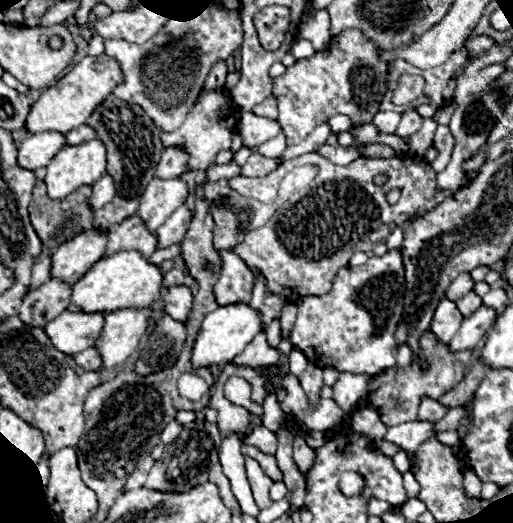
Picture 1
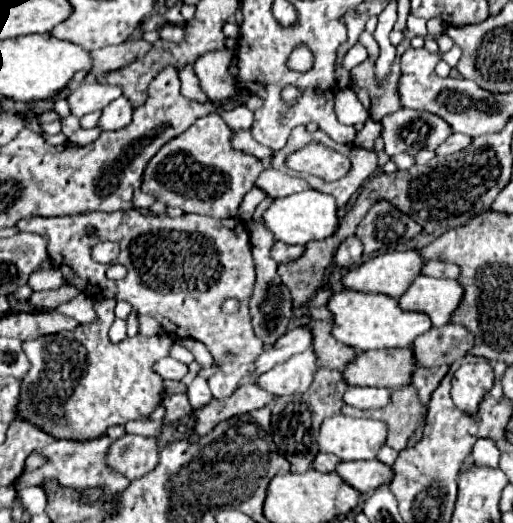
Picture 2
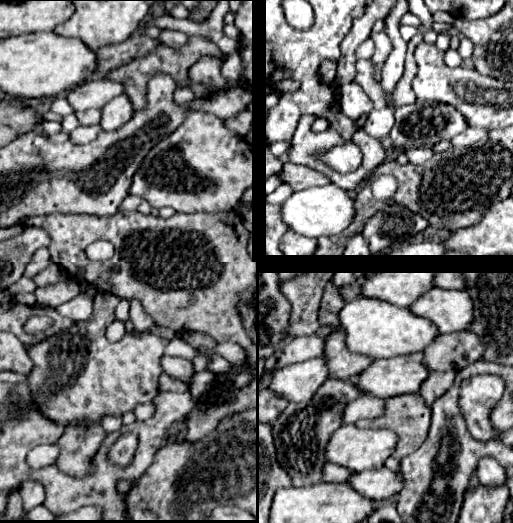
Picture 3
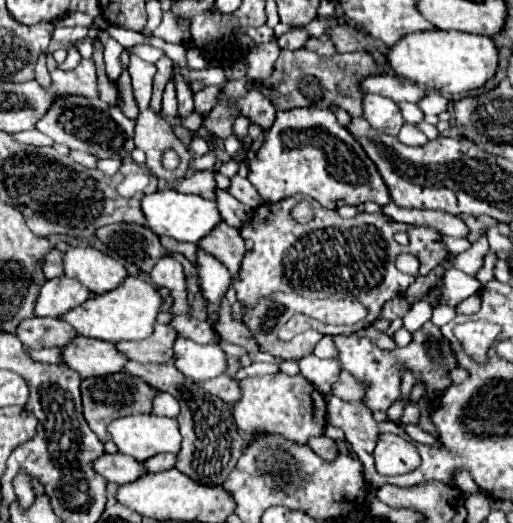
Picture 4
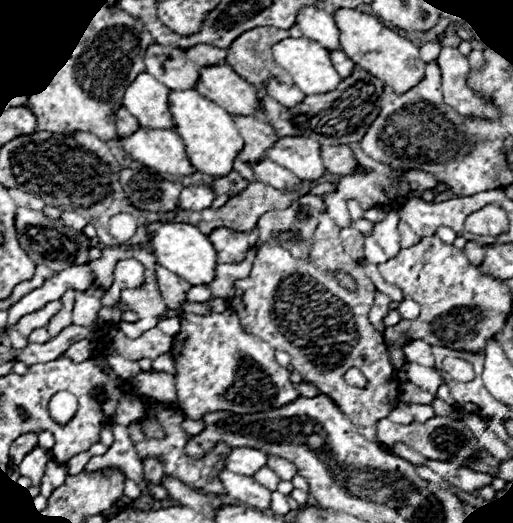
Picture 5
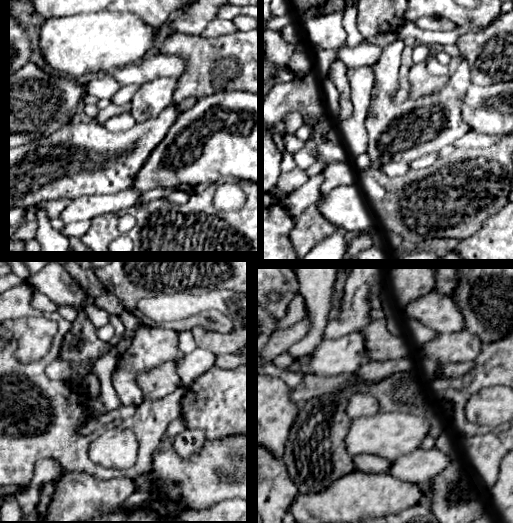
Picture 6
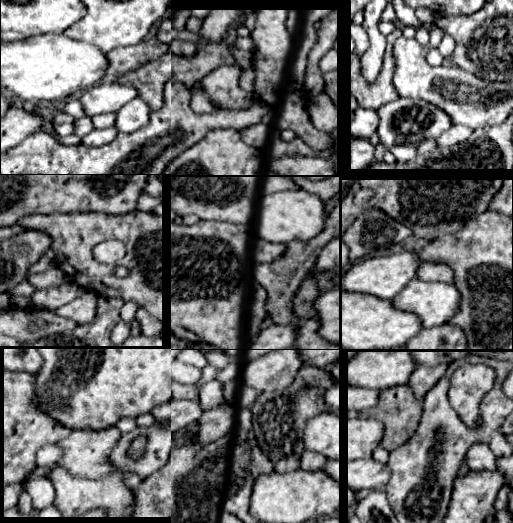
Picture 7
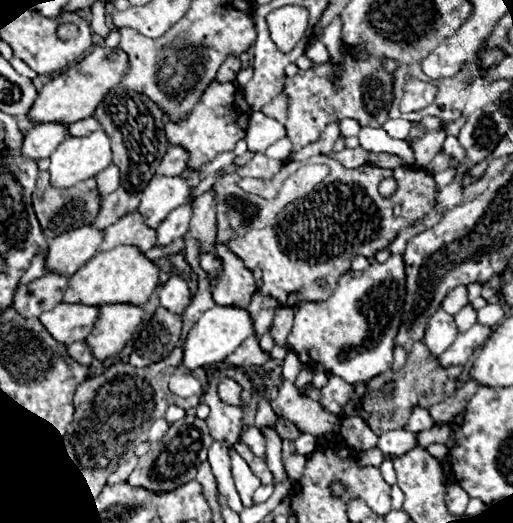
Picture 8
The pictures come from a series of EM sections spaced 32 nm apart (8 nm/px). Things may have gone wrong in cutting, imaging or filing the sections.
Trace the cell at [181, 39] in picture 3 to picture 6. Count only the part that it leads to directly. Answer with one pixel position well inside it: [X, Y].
[217, 27]

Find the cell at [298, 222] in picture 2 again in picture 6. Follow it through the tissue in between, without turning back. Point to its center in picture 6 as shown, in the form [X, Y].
[352, 207]

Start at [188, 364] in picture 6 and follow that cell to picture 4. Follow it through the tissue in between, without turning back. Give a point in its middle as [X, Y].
[322, 374]

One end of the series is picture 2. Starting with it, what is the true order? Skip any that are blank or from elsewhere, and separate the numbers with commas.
2, 7, 3, 5, 1, 8, 4, 6

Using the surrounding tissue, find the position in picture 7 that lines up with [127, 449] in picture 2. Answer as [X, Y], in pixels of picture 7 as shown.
[139, 444]

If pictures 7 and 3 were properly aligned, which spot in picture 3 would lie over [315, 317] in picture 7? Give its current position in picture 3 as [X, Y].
[336, 329]

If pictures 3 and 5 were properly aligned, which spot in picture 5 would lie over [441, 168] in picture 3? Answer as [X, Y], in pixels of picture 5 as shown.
[71, 198]

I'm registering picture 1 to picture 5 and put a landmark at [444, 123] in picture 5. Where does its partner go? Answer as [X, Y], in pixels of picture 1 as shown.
[166, 47]

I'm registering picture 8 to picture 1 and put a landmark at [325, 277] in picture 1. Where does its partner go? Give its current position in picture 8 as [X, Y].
[324, 281]

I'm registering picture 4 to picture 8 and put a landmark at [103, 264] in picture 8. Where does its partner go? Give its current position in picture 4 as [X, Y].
[119, 331]

